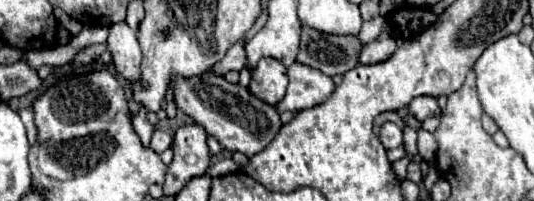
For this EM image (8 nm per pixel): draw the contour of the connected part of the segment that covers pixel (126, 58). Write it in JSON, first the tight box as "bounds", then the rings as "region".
{"bounds":[107,22,141,82],"region":[[[117,22],[109,28],[107,48],[113,54],[113,64],[123,78],[129,82],[139,82],[141,78],[141,48],[137,34],[127,26],[127,22]]]}

